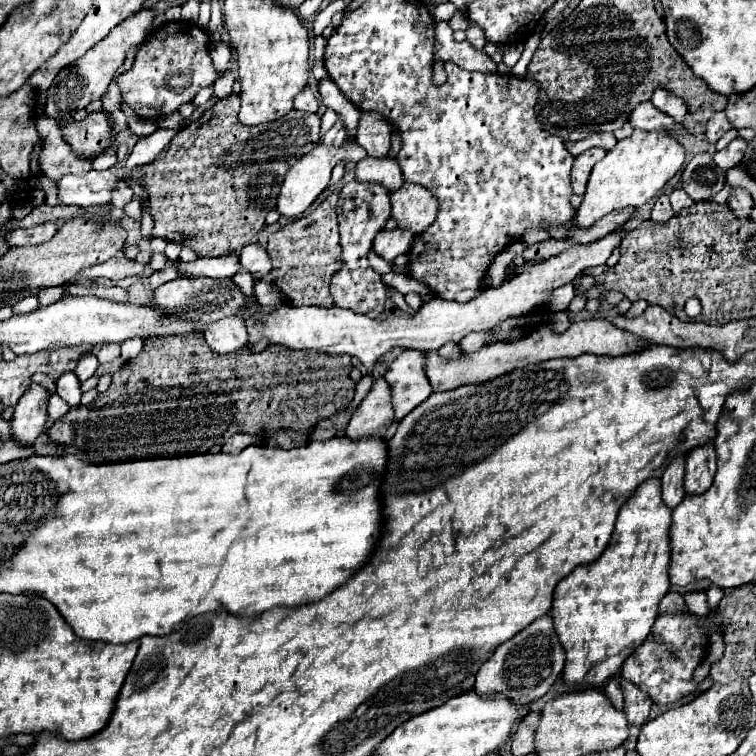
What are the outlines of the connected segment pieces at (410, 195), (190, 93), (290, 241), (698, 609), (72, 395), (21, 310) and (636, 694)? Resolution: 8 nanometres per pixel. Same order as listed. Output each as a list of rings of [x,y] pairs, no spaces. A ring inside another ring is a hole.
[[[404,183],[392,193],[392,217],[398,221],[398,227],[422,233],[436,221],[436,215],[438,201],[426,187]]]
[[[166,23],[150,39],[146,39],[140,45],[140,51],[138,51],[138,57],[136,57],[132,69],[128,73],[120,75],[116,79],[116,83],[122,91],[124,101],[134,109],[134,113],[138,117],[142,117],[142,119],[160,119],[162,115],[178,111],[180,105],[190,103],[202,87],[214,85],[216,79],[218,79],[218,71],[214,69],[212,59],[210,59],[210,35],[198,25]]]
[[[338,193],[326,197],[312,213],[284,225],[270,235],[266,251],[272,261],[274,285],[290,299],[294,307],[334,307],[330,279],[342,267],[342,247],[336,221]]]
[[[686,593],[684,601],[686,601],[686,607],[692,613],[696,613],[696,615],[710,615],[706,593]]]
[[[70,371],[66,375],[62,375],[58,381],[56,381],[56,393],[70,405],[70,407],[78,407],[80,405],[80,397],[82,397],[82,391],[80,391],[80,381],[78,377]]]
[[[24,297],[22,301],[18,301],[18,303],[12,307],[12,313],[14,313],[14,315],[24,315],[24,313],[34,311],[34,307],[38,307],[38,299],[36,299],[36,297]]]
[[[618,677],[618,681],[620,681],[622,693],[624,693],[624,713],[626,713],[628,723],[644,725],[648,721],[650,707],[652,707],[650,697],[644,691],[640,691],[638,687],[634,687],[634,683],[626,681],[624,677]]]

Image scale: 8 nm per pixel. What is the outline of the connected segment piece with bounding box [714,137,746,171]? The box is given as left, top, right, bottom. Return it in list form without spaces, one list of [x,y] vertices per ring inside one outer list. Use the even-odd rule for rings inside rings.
[[[736,137],[726,149],[714,153],[714,161],[716,161],[716,165],[718,165],[720,169],[728,171],[730,167],[736,167],[736,165],[740,163],[744,151],[746,151],[746,141],[740,139],[740,137]]]

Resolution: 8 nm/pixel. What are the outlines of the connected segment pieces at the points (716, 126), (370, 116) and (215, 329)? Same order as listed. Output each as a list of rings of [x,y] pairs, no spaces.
[[[724,113],[712,115],[710,121],[706,123],[706,137],[708,137],[710,143],[716,143],[728,129],[732,129],[732,127],[730,127],[730,123],[728,123],[728,119],[726,119]]]
[[[362,113],[356,141],[370,157],[386,157],[390,153],[390,123],[378,113]]]
[[[238,315],[224,317],[216,323],[208,323],[204,329],[204,339],[216,353],[232,353],[248,343],[248,333],[244,319]]]

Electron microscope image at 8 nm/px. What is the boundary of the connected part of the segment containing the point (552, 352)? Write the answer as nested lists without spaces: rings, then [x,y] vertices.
[[[590,319],[590,321],[572,323],[570,329],[564,331],[564,333],[554,333],[548,327],[542,327],[542,329],[532,331],[528,337],[518,339],[514,343],[484,345],[476,353],[460,355],[460,357],[454,357],[454,359],[442,359],[438,355],[438,351],[424,351],[424,357],[426,357],[424,369],[426,369],[426,377],[428,377],[428,381],[432,385],[432,391],[452,391],[452,389],[456,389],[460,385],[484,383],[488,379],[500,377],[500,375],[510,373],[514,369],[524,369],[528,365],[542,363],[542,361],[554,359],[554,357],[578,357],[578,355],[584,355],[584,353],[618,357],[618,355],[640,353],[648,345],[650,345],[650,341],[646,337],[638,337],[634,333],[622,331],[622,329],[614,327],[606,319]]]

